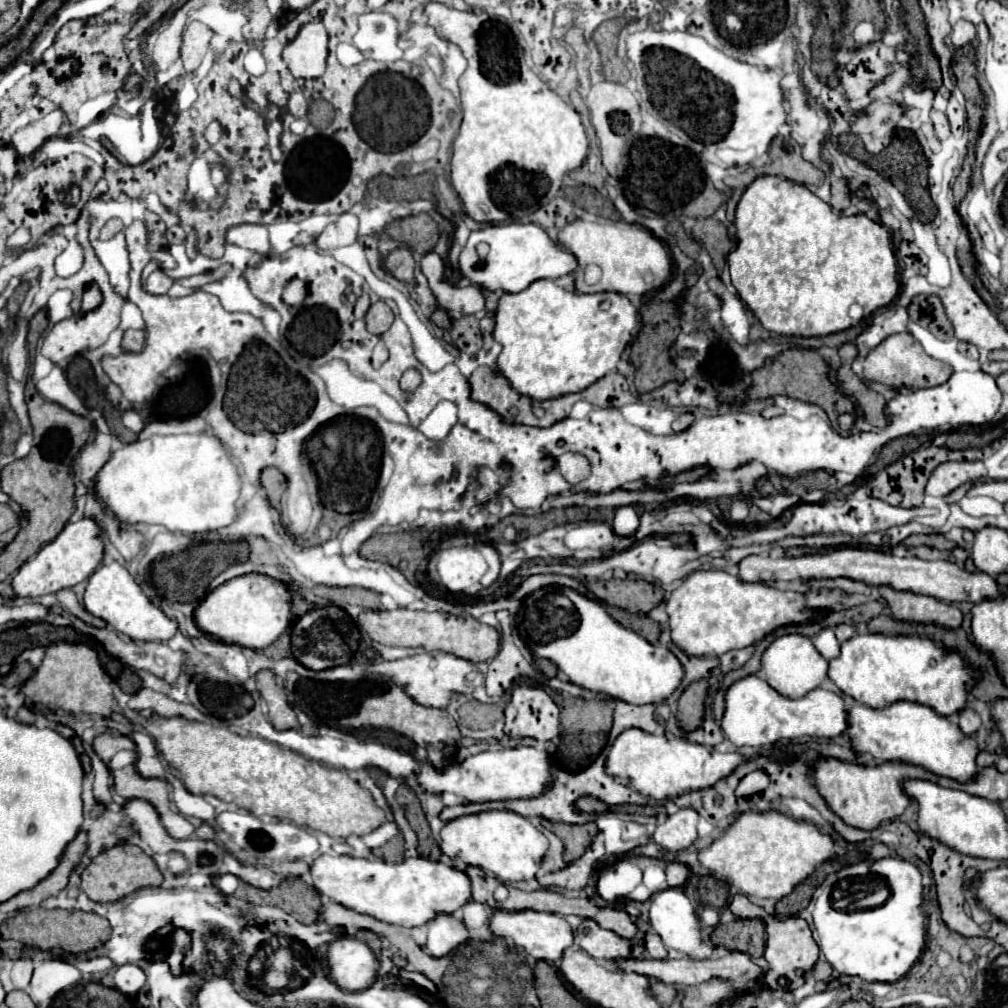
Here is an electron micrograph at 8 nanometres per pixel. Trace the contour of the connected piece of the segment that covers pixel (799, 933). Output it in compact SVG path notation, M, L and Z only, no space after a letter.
M735 895L729 909L737 919L761 919L765 925L765 953L763 953L763 957L767 959L767 969L755 981L755 987L757 989L771 989L771 991L777 991L777 985L781 985L789 991L801 987L803 973L811 971L813 965L817 963L817 957L819 957L819 947L813 941L807 921L801 917L777 919L775 915L767 915L761 907L753 905L745 895Z

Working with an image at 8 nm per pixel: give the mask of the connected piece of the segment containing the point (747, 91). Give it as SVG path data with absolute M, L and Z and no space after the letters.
M647 27L643 31L633 33L633 37L637 37L641 45L657 45L657 49L673 49L673 53L685 53L689 61L697 61L701 69L709 69L709 73L713 73L713 77L717 77L717 81L721 81L721 85L725 85L729 93L733 93L733 125L729 125L729 133L725 133L721 141L713 141L713 145L703 145L703 151L699 151L699 155L723 167L739 167L749 165L751 161L759 159L769 151L773 137L777 137L779 125L783 125L787 119L787 113L783 109L783 93L779 87L781 77L777 73L735 61L733 57L709 45L705 39L685 31Z

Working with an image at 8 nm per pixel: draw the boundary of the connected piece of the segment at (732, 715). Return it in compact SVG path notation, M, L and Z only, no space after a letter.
M747 675L727 689L721 729L725 737L729 737L729 741L737 747L773 745L775 741L797 737L831 739L847 729L847 713L843 699L831 691L813 689L805 697L787 699L769 687L769 683L759 675Z

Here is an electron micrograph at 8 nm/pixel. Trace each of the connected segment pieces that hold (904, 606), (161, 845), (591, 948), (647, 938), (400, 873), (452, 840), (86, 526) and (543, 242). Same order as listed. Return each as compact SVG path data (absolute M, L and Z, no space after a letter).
M879 587L881 597L889 605L893 619L905 623L933 623L945 629L957 629L961 625L961 611L939 599L917 595L911 591L895 591L891 587Z
M127 799L125 807L123 807L127 819L133 823L133 827L137 827L139 837L151 847L153 853L169 853L169 851L179 851L185 853L187 857L191 857L193 853L193 845L189 841L193 839L173 839L165 827L159 821L159 815L155 811L155 807L145 801L145 799Z
M585 919L577 927L577 935L581 949L587 951L591 957L599 959L601 963L613 963L619 957L633 955L633 945L629 939L623 939L613 931L599 927L593 919Z
M645 933L645 935L643 935L643 941L645 941L645 951L647 951L653 959L665 959L667 951L665 951L661 939L659 939L655 933Z
M321 855L311 863L311 877L315 889L325 893L331 901L401 927L425 925L437 913L453 913L471 899L471 881L465 871L443 861L429 861L423 857L385 863L381 859Z
M483 811L447 821L441 829L439 847L447 857L461 859L465 865L479 867L507 883L535 877L541 859L549 849L549 841L525 817L513 811Z
M81 519L77 523L67 523L65 529L51 543L43 545L31 561L25 561L19 567L17 575L11 579L13 597L35 599L47 593L57 593L59 589L69 589L85 581L101 565L103 541L105 541L105 535L93 519Z
M507 223L507 225L489 225L485 229L473 231L467 239L467 245L463 247L459 255L459 271L465 279L469 279L473 285L479 285L481 291L507 291L507 293L519 293L527 289L533 281L539 279L557 279L567 273L573 273L577 267L577 261L571 253L563 251L549 235L535 223Z

